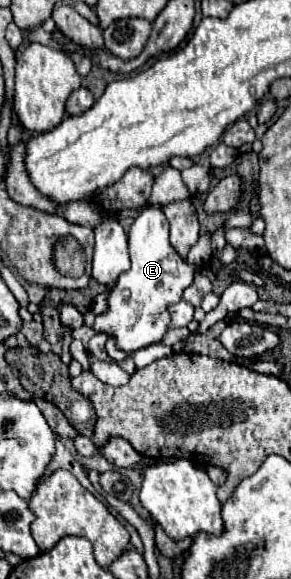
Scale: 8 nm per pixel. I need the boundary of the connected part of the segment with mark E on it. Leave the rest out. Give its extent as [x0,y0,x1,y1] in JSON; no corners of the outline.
[92,206,196,352]

